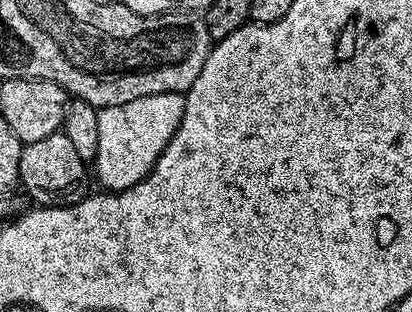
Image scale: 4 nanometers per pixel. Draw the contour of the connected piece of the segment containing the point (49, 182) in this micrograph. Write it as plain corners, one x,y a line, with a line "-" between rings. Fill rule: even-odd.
64,133
43,137
43,141
24,144
21,148
21,156
19,157
19,173
17,178
20,186
22,188
25,186
23,188
24,194
34,204
42,207
69,207
72,203
77,203
80,199
85,198
87,194
85,186
88,185
89,179
91,183
91,175
87,170
87,163
80,159
79,154
75,151
75,147
71,145
70,138

